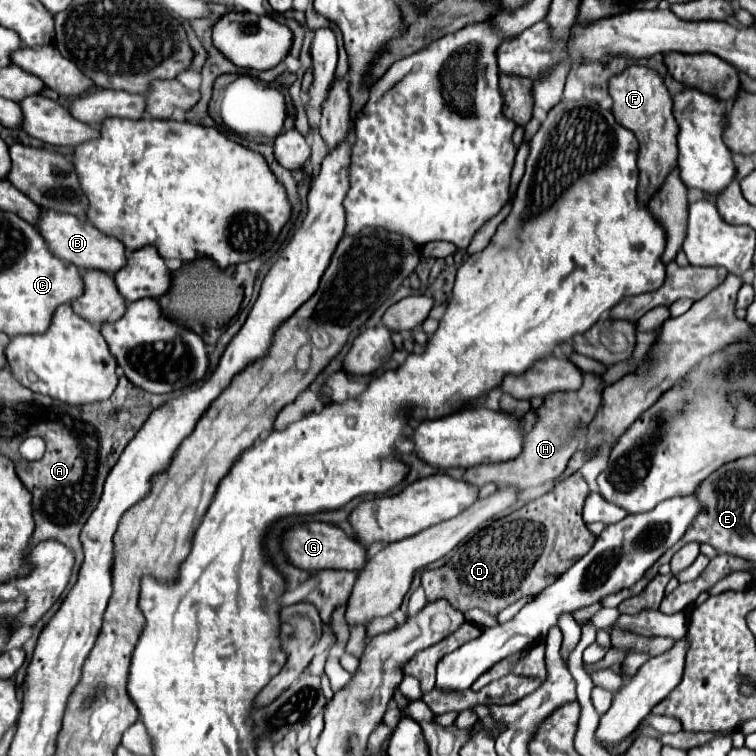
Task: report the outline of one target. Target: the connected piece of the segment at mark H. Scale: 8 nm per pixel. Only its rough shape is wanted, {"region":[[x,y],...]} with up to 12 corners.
{"region":[[605,372],[545,396],[521,456],[465,470],[463,480],[525,490],[555,480],[581,446]]}

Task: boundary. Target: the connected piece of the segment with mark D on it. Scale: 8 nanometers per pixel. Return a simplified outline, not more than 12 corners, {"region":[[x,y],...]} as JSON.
{"region":[[575,472],[423,572],[427,600],[499,614],[585,556]]}

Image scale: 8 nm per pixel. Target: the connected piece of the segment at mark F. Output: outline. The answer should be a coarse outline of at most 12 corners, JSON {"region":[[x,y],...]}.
{"region":[[629,66],[609,80],[615,120],[639,140],[639,204],[677,166],[663,78]]}

